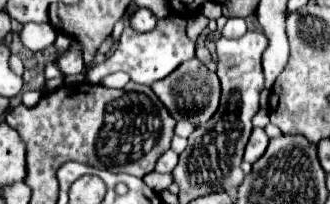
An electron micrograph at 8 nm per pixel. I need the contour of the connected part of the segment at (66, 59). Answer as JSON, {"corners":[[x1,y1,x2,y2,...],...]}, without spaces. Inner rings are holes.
{"corners":[[81,46,69,48,69,50,57,60,57,68,59,68,65,76,83,72,83,70,85,70,85,64,83,64,83,56,81,56]]}

